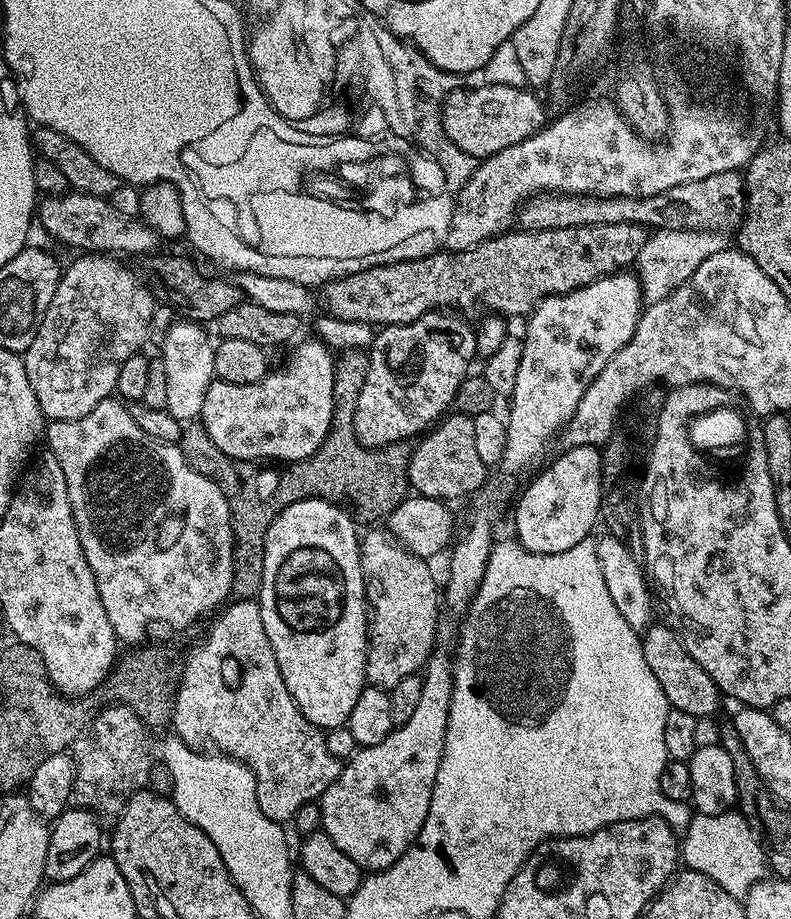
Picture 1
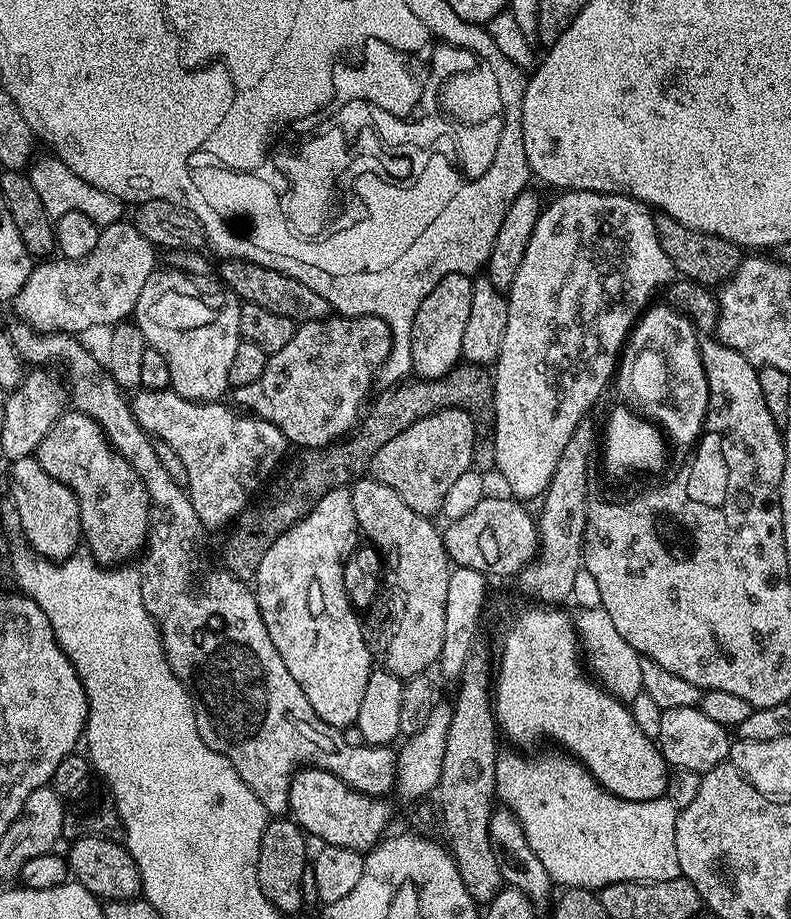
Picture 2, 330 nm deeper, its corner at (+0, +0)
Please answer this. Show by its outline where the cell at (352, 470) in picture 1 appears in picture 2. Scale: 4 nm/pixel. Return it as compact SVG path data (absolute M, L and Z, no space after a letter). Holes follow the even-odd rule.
M461 362L445 376L452 388L440 388L438 383L436 388L432 388L432 380L409 378L383 389L376 404L367 405L362 419L351 434L339 442L329 444L327 448L305 448L297 451L297 456L292 461L289 459L275 473L274 479L259 497L260 504L249 503L236 517L231 529L232 537L224 544L223 567L239 580L255 581L258 566L262 566L262 558L266 558L266 550L274 546L274 542L283 532L290 530L302 517L310 514L310 510L314 510L317 502L326 498L330 490L348 488L357 480L365 479L369 475L374 454L378 454L378 450L382 450L382 446L386 446L390 438L398 438L398 434L402 434L406 426L414 426L414 422L439 409L461 408L466 414L470 414L476 424L479 471L484 474L493 471L496 468L496 386L493 373L479 364Z

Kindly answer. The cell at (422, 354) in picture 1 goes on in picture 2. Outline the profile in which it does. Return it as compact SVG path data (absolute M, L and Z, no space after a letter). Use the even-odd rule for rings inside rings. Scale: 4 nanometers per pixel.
M446 274L426 298L422 298L422 306L418 306L418 314L414 314L414 330L410 342L413 373L421 380L436 380L461 363L462 360L462 334L466 331L466 322L470 319L470 298L472 297L472 276L462 274Z

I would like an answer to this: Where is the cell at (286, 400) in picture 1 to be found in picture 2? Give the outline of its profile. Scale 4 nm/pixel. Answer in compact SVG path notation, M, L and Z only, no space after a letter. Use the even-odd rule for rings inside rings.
M329 314L324 320L299 325L294 338L290 338L290 342L282 346L282 350L269 355L266 370L262 370L262 378L258 378L258 382L250 382L250 386L231 389L230 396L241 404L237 404L241 409L278 426L289 445L300 450L327 448L329 444L339 441L353 431L366 404L364 395L371 390L372 384L374 388L374 377L388 361L391 349L390 326L386 326L382 318Z

